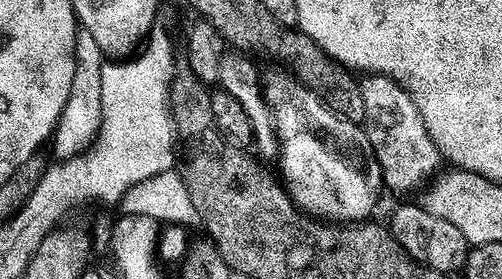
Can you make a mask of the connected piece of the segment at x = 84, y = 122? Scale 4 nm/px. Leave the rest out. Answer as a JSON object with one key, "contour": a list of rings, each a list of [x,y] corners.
{"contour":[[[80,27],[75,33],[75,69],[73,86],[69,86],[69,99],[65,101],[65,110],[55,127],[51,147],[55,150],[56,161],[68,160],[81,154],[91,146],[101,126],[101,74],[105,69],[105,57],[101,46],[93,39],[89,30]]]}

